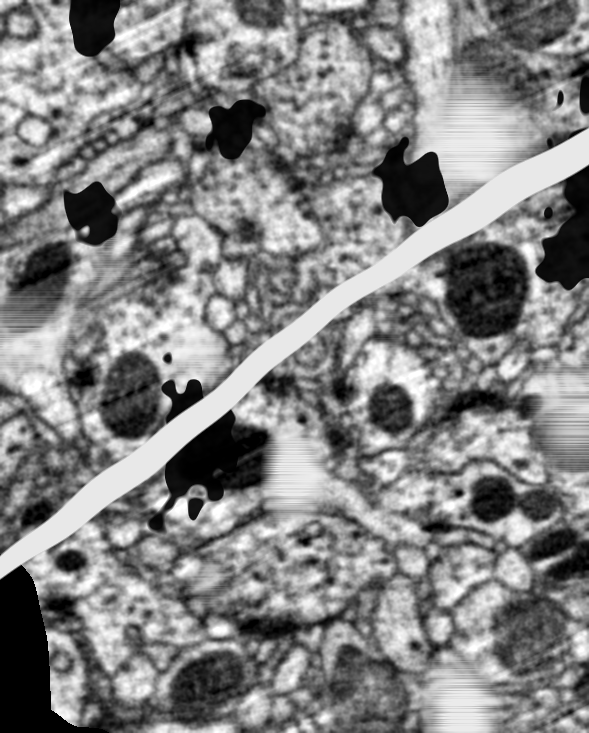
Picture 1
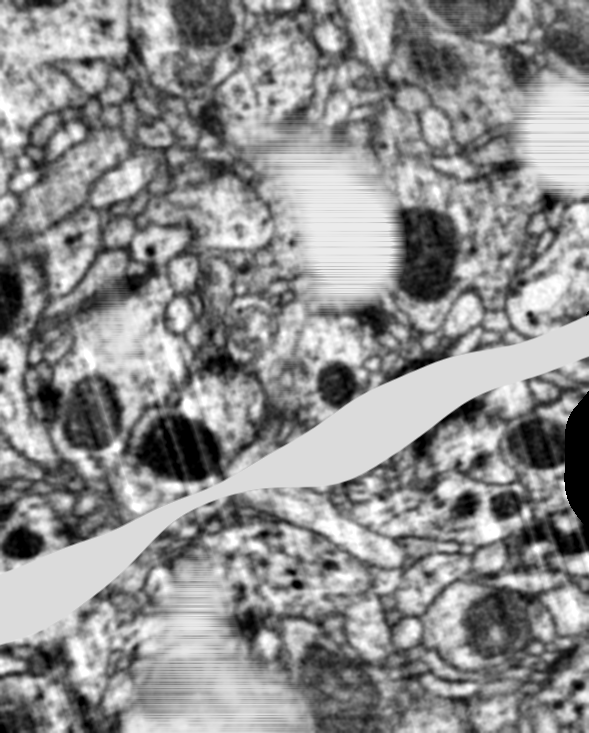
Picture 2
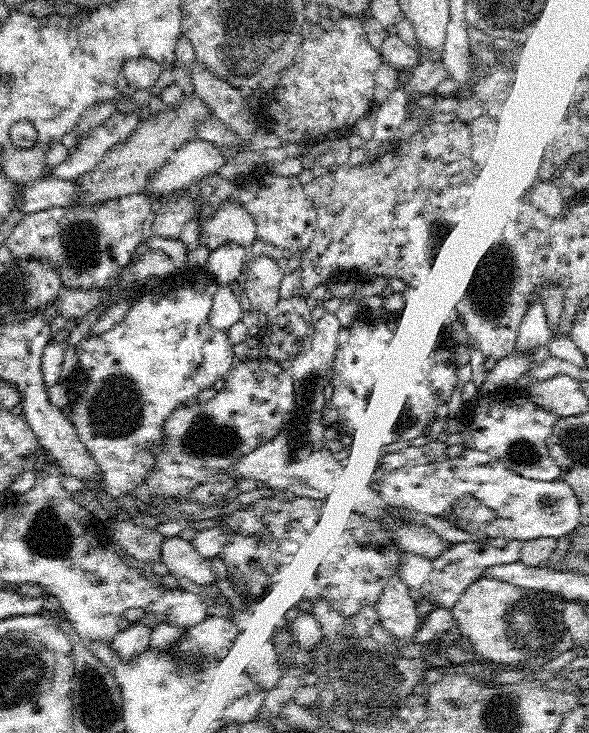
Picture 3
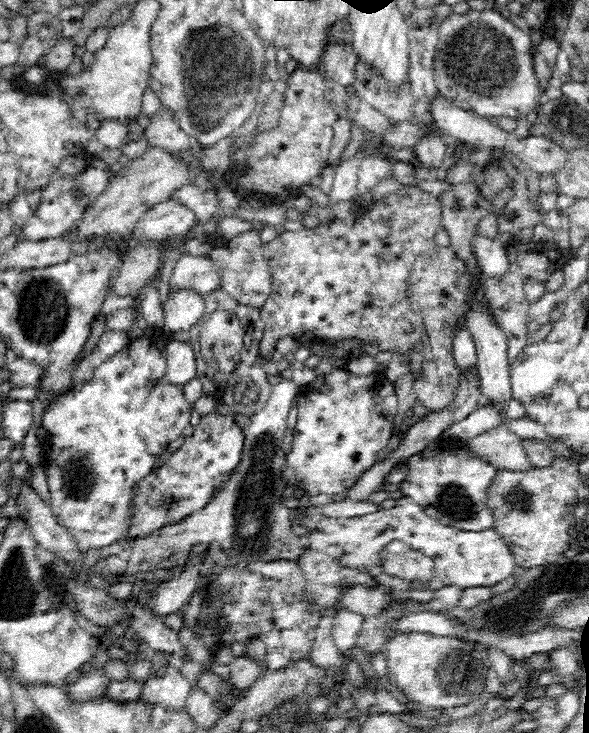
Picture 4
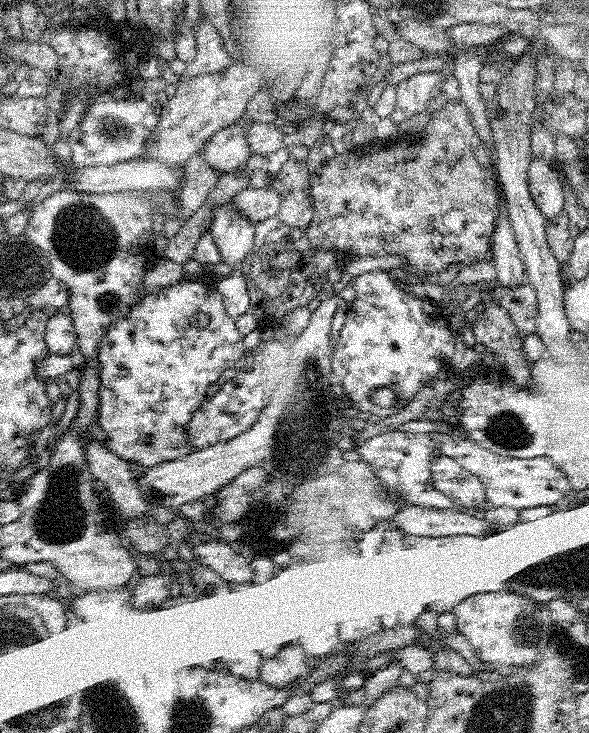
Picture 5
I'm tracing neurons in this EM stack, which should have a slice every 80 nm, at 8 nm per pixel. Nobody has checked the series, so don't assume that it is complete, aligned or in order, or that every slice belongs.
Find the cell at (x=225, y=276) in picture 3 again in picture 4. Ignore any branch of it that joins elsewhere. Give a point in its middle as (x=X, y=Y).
(x=183, y=309)

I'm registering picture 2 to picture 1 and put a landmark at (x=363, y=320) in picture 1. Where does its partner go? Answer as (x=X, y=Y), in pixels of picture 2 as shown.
(x=304, y=296)

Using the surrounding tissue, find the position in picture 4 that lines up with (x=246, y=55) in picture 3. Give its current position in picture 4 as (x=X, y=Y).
(x=209, y=119)

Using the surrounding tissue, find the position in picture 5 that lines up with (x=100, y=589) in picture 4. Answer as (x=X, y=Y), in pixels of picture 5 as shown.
(x=148, y=512)

